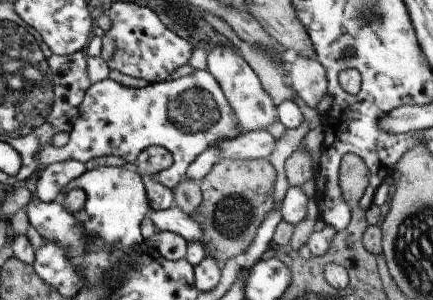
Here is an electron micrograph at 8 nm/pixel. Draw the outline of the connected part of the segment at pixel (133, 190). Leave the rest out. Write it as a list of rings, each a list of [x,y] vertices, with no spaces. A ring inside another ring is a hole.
[[[101,166],[87,170],[70,181],[64,192],[77,187],[85,192],[86,201],[83,209],[73,215],[85,226],[88,238],[99,238],[121,249],[143,243],[145,239],[140,232],[140,225],[151,209],[145,184],[134,169],[126,166]]]

